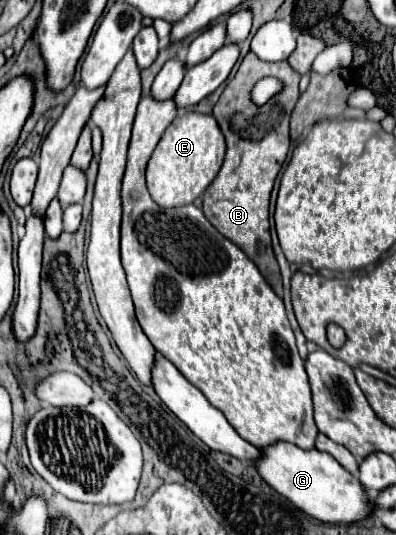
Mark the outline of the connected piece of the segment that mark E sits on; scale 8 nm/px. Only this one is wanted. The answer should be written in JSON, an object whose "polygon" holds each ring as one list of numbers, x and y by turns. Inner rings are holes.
{"polygon":[[187,111,185,115,177,115,175,121,167,127,159,145,155,147,155,151,149,159,147,171,145,171,147,189,153,197,153,201,159,203,161,207,181,207,181,205,193,203,199,195,203,195,203,191,211,185,211,181,219,173,223,157,225,157,225,137,223,137,215,117,203,115,203,113,197,113,197,111]]}

